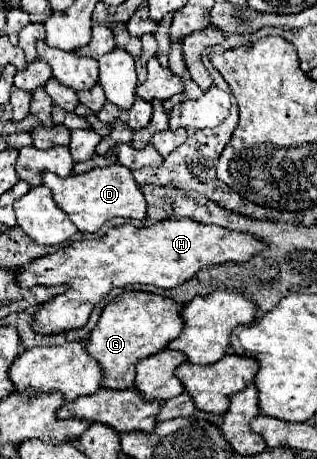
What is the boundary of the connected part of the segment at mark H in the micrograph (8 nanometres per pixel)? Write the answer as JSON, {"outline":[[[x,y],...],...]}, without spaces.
{"outline":[[[180,218],[180,220],[160,220],[152,226],[136,228],[134,224],[122,224],[112,230],[108,230],[106,236],[98,240],[78,240],[66,248],[60,248],[54,254],[48,254],[44,258],[36,258],[28,266],[18,268],[18,284],[20,286],[56,286],[56,284],[68,284],[68,292],[52,298],[42,306],[40,312],[36,312],[36,328],[40,332],[66,332],[72,328],[82,328],[88,322],[88,316],[92,308],[114,288],[124,288],[128,284],[152,284],[160,288],[174,288],[178,284],[184,284],[190,280],[196,272],[200,272],[206,266],[212,264],[224,264],[224,262],[248,262],[262,250],[266,250],[268,244],[264,240],[256,238],[248,232],[234,232],[222,226],[214,224],[202,224],[192,218]]]}

